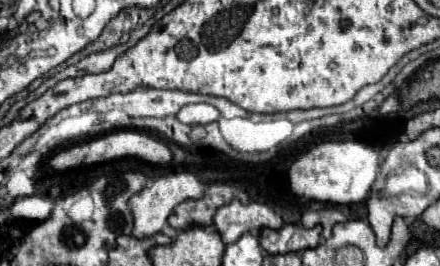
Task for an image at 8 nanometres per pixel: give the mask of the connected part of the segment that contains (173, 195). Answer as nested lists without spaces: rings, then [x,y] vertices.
[[[189,170],[172,171],[151,180],[147,188],[143,188],[139,194],[135,194],[129,202],[129,206],[133,210],[133,216],[135,216],[133,236],[135,238],[145,238],[145,236],[153,236],[153,234],[161,232],[161,228],[167,224],[167,218],[177,204],[181,204],[183,200],[189,200],[189,198],[203,198],[203,194],[205,194],[203,184],[197,175]]]

